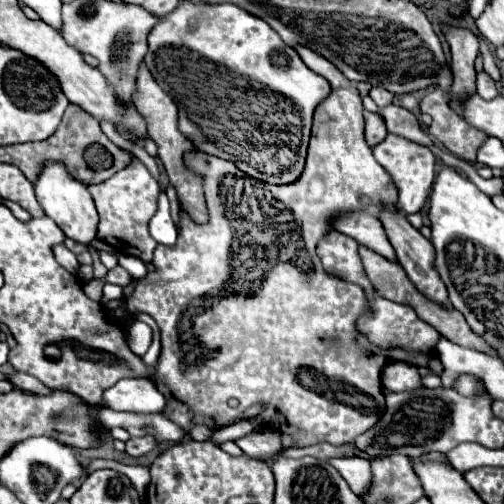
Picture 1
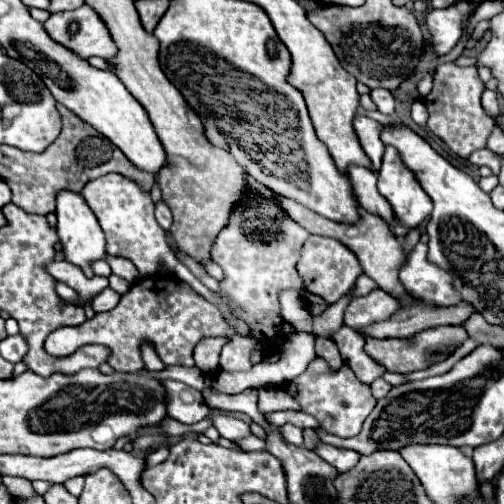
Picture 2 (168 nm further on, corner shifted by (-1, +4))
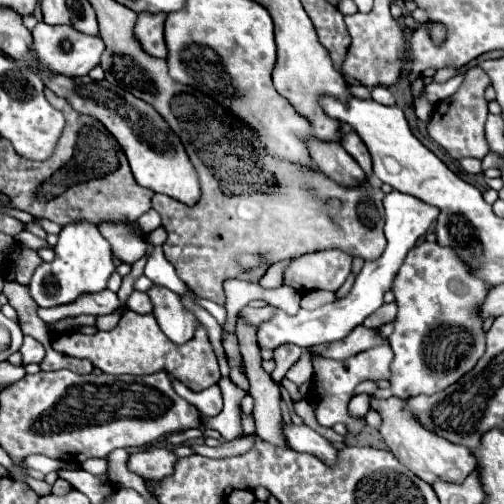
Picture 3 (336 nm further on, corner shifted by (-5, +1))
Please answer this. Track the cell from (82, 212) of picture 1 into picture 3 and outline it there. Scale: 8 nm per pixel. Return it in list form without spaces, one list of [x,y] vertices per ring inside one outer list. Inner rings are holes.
[[[76,221],[64,225],[54,251],[56,251],[56,259],[52,263],[40,265],[34,271],[32,281],[28,283],[30,295],[40,307],[72,303],[82,293],[102,291],[106,289],[108,277],[116,269],[108,241],[102,237],[98,227],[90,221]]]

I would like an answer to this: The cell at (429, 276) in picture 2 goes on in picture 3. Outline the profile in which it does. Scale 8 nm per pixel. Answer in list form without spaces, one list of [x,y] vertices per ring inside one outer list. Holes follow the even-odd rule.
[[[424,241],[406,255],[392,285],[398,305],[394,333],[390,335],[390,347],[394,351],[392,395],[406,399],[422,393],[438,393],[476,365],[476,359],[486,349],[486,337],[476,309],[488,289],[448,247]]]

